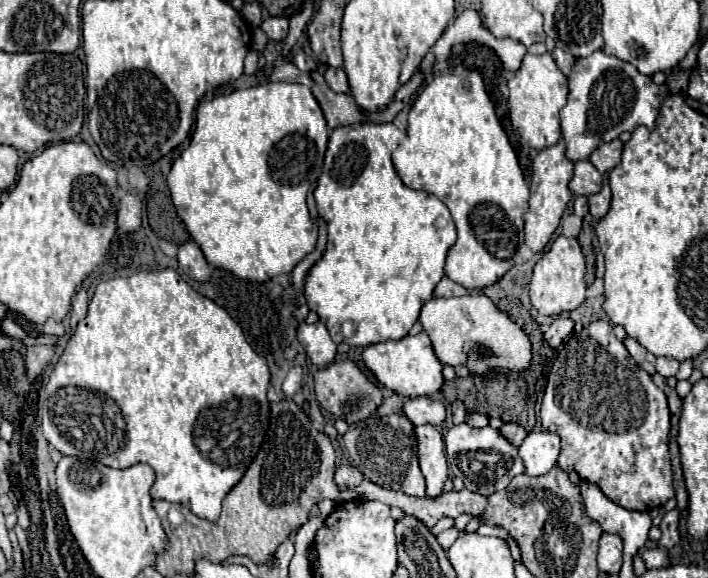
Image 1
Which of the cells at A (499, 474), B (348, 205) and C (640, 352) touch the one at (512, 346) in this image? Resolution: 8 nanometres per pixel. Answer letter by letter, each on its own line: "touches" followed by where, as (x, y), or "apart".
A: apart
B: touches (421, 307)
C: apart

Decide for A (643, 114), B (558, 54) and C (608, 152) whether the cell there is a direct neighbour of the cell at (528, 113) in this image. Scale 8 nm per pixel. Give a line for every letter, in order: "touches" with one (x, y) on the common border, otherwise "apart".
A: touches (563, 107)
B: touches (558, 66)
C: apart

